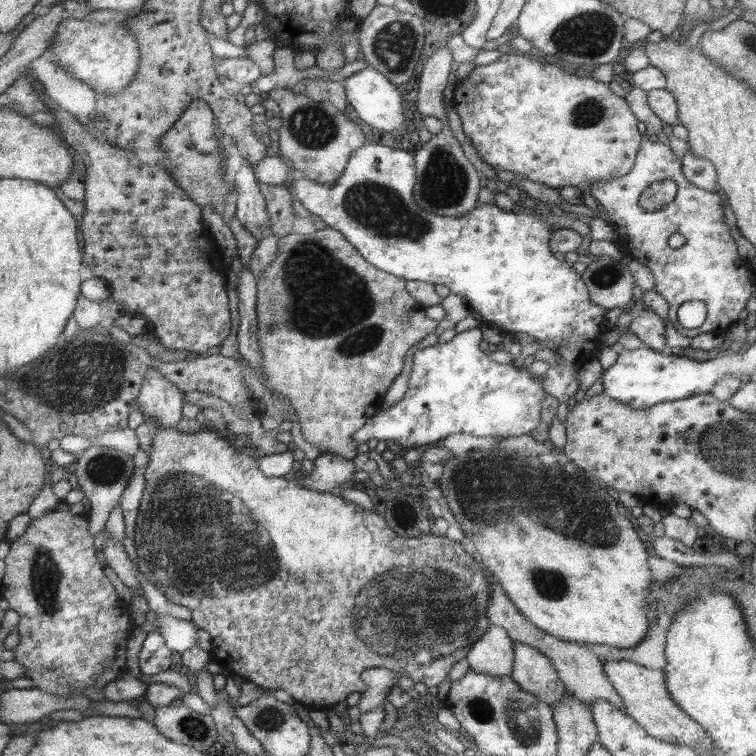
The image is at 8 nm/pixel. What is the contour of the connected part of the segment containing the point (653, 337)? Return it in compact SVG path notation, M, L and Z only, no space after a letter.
M648 309L633 315L628 330L641 341L643 347L661 352L665 346L666 326L663 325L663 319Z

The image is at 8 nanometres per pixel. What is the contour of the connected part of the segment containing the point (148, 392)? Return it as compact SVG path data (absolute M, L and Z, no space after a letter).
M150 366L136 398L143 421L160 428L173 428L181 420L183 393Z

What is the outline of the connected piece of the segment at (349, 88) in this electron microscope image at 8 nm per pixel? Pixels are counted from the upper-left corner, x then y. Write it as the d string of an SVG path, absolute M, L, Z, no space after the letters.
M365 67L344 78L343 85L346 103L355 110L355 114L373 129L377 128L382 132L397 130L403 124L401 116L401 97L391 86L391 82L373 67Z

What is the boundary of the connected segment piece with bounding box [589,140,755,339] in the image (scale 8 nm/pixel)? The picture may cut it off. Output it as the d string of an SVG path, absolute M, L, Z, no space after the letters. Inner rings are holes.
M651 140L641 142L634 168L629 173L611 180L592 182L589 192L616 227L625 257L635 259L649 269L654 278L653 293L657 293L668 304L668 319L679 334L689 339L704 332L721 335L730 328L731 322L735 323L737 314L751 296L755 275L751 272L749 284L745 266L749 260L741 260L737 256L735 244L725 242L731 240L731 236L723 224L719 194L693 186L681 174L679 157L675 158L667 145L651 144ZM666 178L676 184L673 201L655 212L641 211L637 205L640 192L652 182ZM675 233L685 238L685 244L673 250L667 245L667 239ZM689 300L703 302L707 311L703 324L691 330L684 329L676 315L677 308Z

